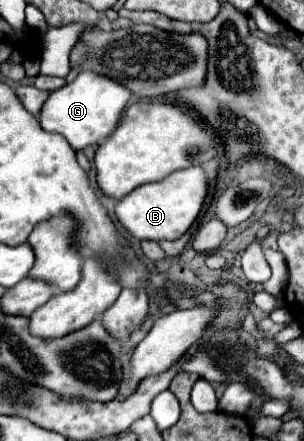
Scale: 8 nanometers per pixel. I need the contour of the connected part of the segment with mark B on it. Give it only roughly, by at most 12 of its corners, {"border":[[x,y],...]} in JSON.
{"border":[[199,166],[137,186],[115,214],[137,240],[175,240],[207,194]]}

